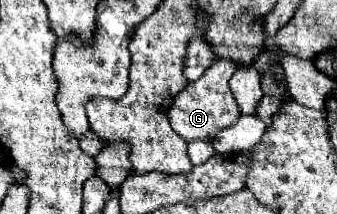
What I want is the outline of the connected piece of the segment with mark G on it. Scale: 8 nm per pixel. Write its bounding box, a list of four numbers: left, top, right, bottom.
[169,59,241,143]

